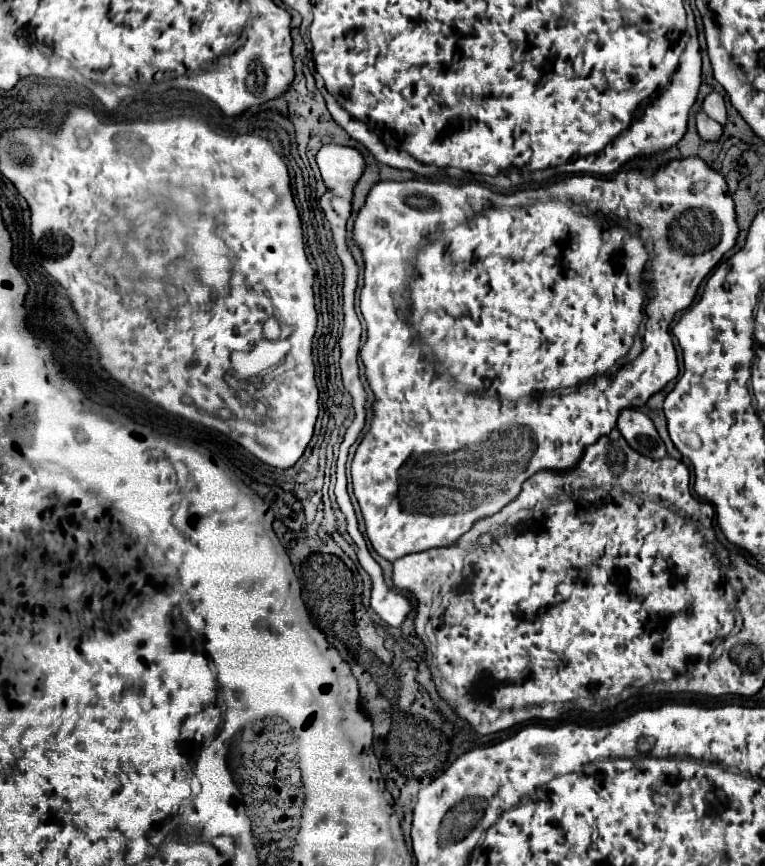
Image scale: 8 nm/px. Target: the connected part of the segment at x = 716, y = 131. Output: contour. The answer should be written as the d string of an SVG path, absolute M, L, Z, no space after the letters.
M704 111L696 113L696 127L698 127L698 133L702 135L702 139L706 139L706 141L714 141L722 135L722 125L716 123L714 119L710 119Z

